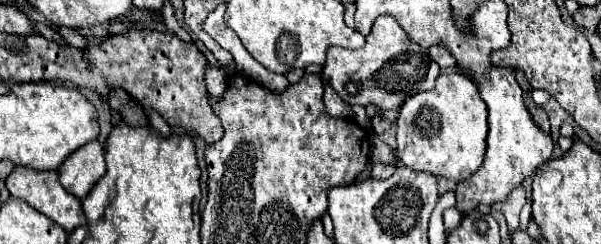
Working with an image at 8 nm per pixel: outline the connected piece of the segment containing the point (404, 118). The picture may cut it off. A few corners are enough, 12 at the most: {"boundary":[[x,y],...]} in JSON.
{"boundary":[[442,73],[400,107],[396,153],[464,181],[484,163],[474,81]]}

